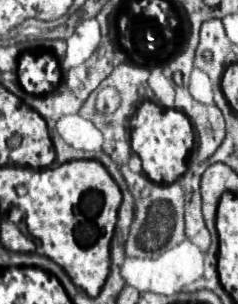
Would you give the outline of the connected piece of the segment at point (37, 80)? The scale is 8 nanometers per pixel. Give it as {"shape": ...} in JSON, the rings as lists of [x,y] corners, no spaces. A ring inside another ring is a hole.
{"shape":[[[23,53],[18,61],[18,79],[22,88],[30,94],[46,95],[56,89],[61,81],[58,60],[44,53],[35,57]]]}

